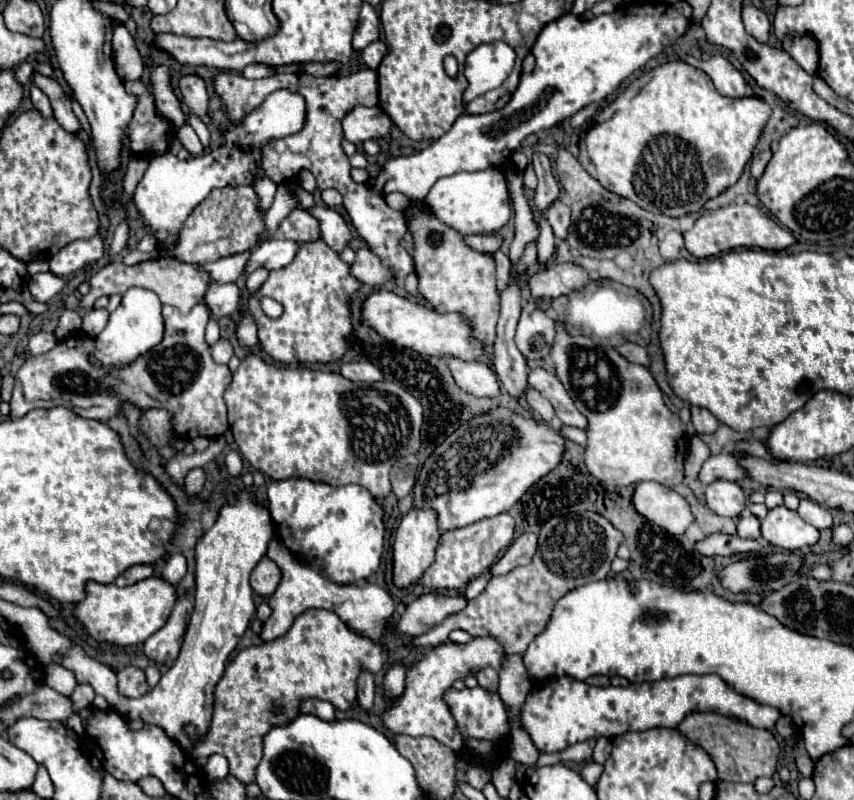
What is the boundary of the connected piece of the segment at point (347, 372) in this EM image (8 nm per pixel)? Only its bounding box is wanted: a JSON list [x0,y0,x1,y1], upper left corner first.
[341,361,381,383]

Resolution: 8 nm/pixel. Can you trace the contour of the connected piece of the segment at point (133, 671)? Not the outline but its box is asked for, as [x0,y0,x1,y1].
[117,665,149,697]

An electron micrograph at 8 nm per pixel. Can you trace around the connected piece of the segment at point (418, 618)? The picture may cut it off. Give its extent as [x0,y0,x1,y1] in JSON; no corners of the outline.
[395,593,467,637]

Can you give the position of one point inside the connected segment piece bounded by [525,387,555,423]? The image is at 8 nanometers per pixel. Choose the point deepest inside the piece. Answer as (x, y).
(534, 398)

